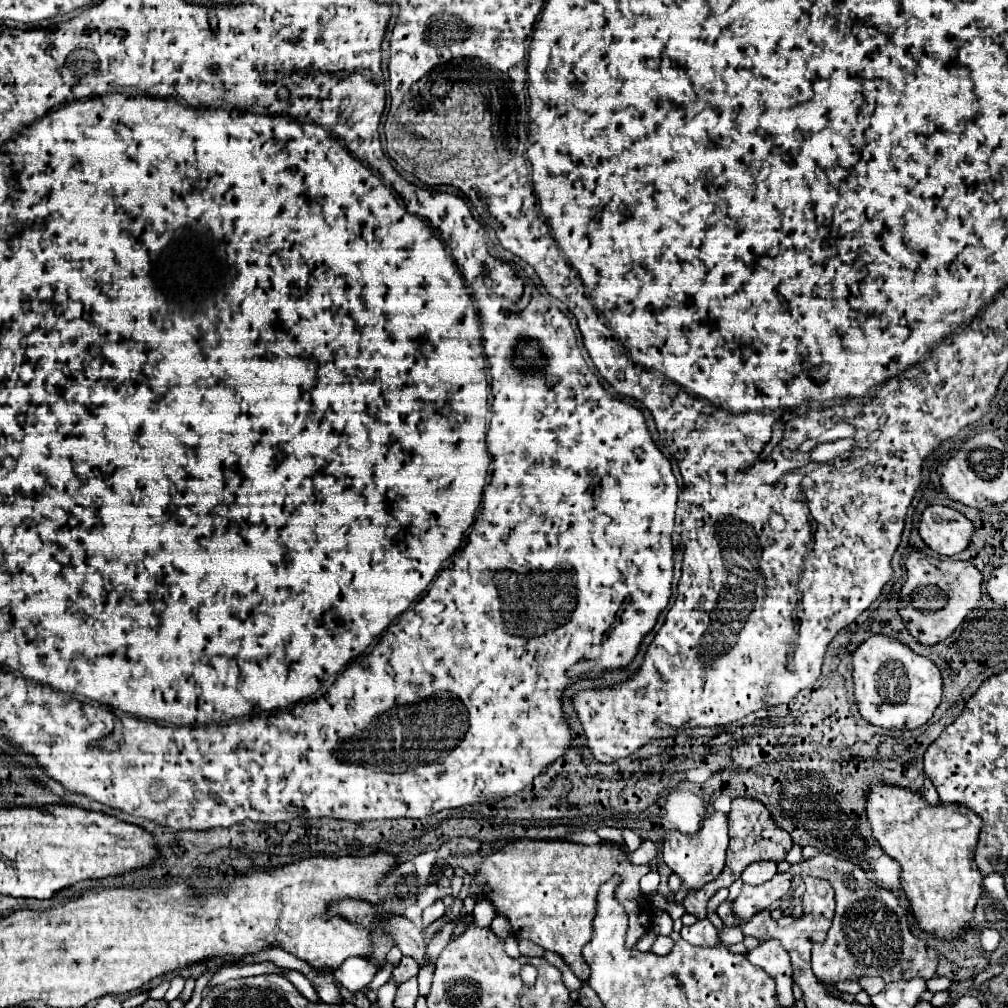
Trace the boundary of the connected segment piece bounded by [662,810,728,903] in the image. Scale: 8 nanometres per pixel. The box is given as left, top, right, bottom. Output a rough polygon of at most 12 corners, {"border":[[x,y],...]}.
{"border":[[712,810],[696,834],[664,830],[662,858],[690,888],[718,878],[728,848],[726,814]]}

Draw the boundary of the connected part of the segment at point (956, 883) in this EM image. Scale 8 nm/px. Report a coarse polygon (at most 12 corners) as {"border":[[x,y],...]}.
{"border":[[876,784],[866,818],[918,924],[976,928],[982,828],[962,804]]}

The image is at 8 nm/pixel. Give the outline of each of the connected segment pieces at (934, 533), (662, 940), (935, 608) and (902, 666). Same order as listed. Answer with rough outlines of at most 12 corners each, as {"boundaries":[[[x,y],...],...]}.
{"boundaries":[[[928,506],[922,540],[940,556],[964,552],[976,526],[948,506]],[[658,936],[652,946],[656,954],[670,954],[674,940]],[[906,560],[900,616],[922,644],[946,640],[982,598],[972,562]],[[898,638],[854,652],[854,698],[882,728],[918,728],[940,668]]]}

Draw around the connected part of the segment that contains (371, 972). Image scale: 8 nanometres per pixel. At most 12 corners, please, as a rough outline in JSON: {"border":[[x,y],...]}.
{"border":[[350,957],[336,970],[336,982],[362,990],[378,972],[362,957]]}

